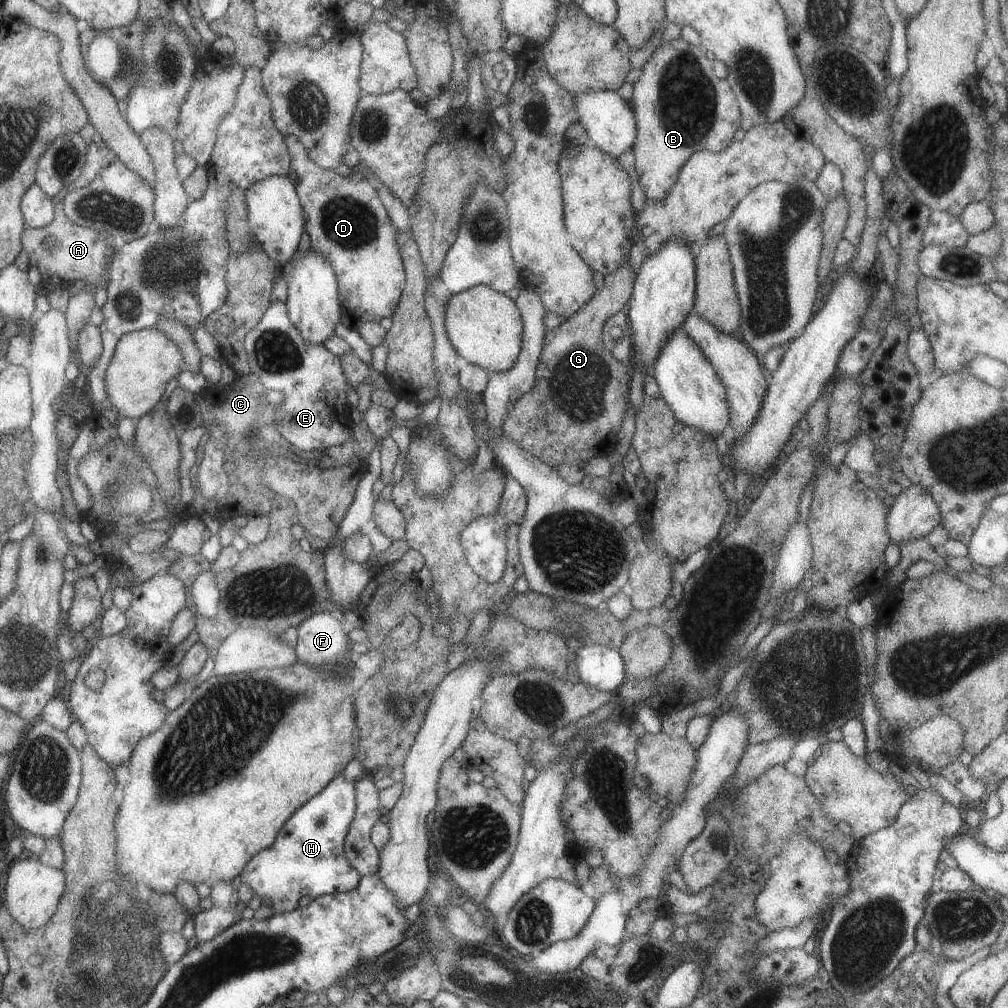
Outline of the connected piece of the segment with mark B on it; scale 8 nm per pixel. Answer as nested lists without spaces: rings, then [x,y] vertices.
[[[681,38],[669,40],[653,50],[641,68],[641,74],[635,83],[629,104],[635,118],[635,144],[633,156],[635,172],[639,176],[639,184],[643,196],[647,200],[663,200],[673,188],[677,174],[689,156],[699,150],[723,152],[733,139],[733,134],[740,128],[740,112],[737,99],[733,96],[726,79],[717,78],[711,68],[712,61],[705,57],[705,50],[699,46],[688,44]]]

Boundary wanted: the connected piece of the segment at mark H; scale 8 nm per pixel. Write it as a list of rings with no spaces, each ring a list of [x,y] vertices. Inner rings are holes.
[[[339,772],[325,788],[321,789],[321,792],[306,800],[291,814],[287,822],[281,826],[281,830],[277,832],[273,844],[269,848],[259,850],[240,872],[241,882],[259,898],[260,904],[269,906],[274,914],[293,911],[298,907],[298,900],[301,897],[314,899],[323,894],[347,892],[359,884],[360,874],[355,868],[351,868],[351,864],[343,854],[344,838],[356,809],[353,784],[355,780],[345,779],[343,772]]]

